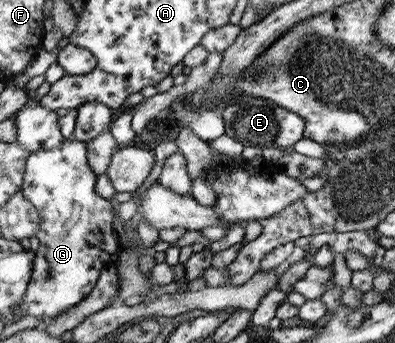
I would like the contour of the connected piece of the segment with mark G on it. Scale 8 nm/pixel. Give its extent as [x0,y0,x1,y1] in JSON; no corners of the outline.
[17,137,121,326]

